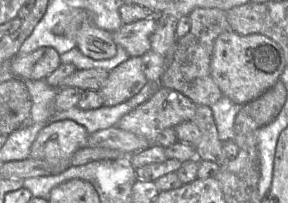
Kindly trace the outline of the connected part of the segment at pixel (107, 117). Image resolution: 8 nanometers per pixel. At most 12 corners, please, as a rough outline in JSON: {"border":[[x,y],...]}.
{"border":[[148,81],[138,94],[119,105],[93,110],[74,106],[44,124],[70,119],[89,134],[114,127],[160,87]]}

